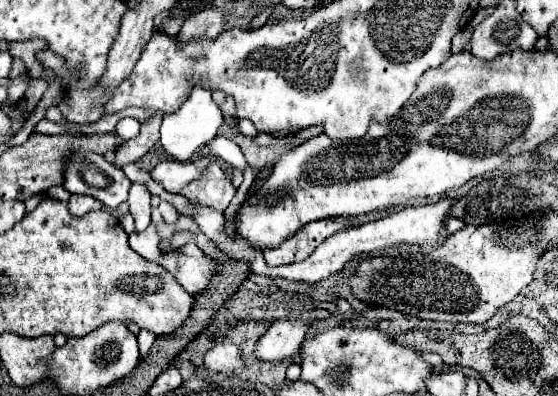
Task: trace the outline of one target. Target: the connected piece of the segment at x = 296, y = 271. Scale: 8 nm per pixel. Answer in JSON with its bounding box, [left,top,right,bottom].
[228,199,454,283]

